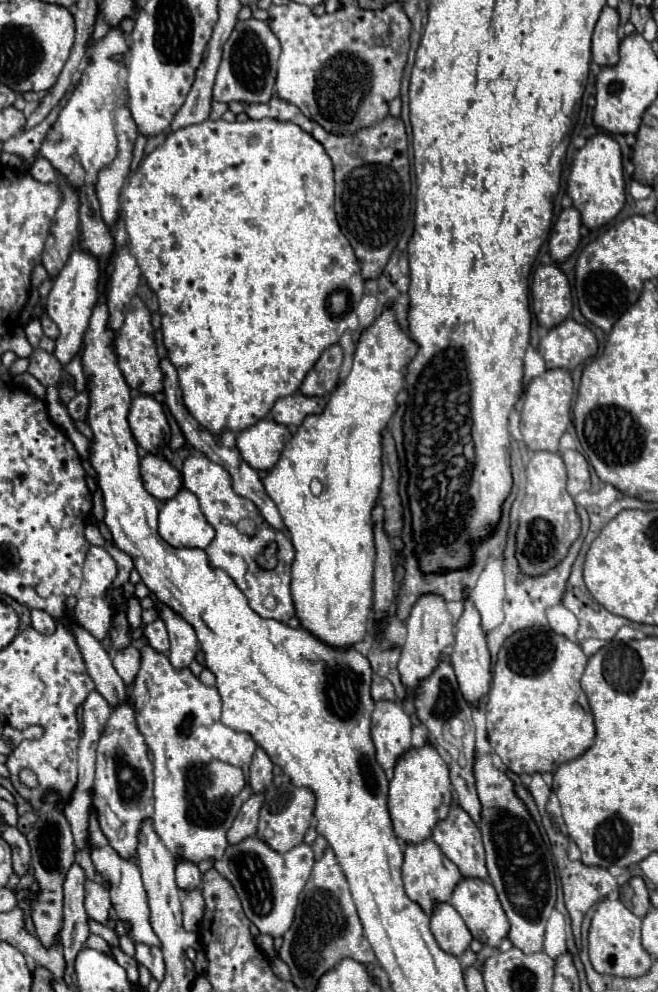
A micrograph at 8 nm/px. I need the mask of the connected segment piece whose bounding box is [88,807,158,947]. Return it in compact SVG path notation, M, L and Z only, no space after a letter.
M90 807L90 819L88 819L88 843L90 843L90 857L94 863L96 873L102 875L102 879L108 883L110 889L110 901L112 901L112 909L116 913L116 917L120 921L126 921L130 925L128 929L128 937L134 943L144 943L144 945L156 945L158 947L158 937L150 925L150 907L148 907L148 895L146 889L142 885L142 877L140 877L140 869L136 865L136 859L124 859L120 857L108 843L108 839L104 837L104 833L100 831L98 819L96 819L96 811L94 807Z

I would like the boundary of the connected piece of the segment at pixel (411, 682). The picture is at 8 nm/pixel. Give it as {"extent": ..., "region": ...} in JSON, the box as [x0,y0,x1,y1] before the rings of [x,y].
{"extent":[398,593,454,699],"region":[[[424,593],[418,597],[414,607],[410,609],[410,615],[406,619],[408,637],[402,647],[398,671],[402,677],[402,683],[408,687],[408,699],[412,699],[412,687],[416,687],[416,679],[424,679],[424,675],[432,673],[432,667],[436,667],[440,653],[452,643],[454,639],[454,623],[452,615],[446,609],[446,601],[440,595]]]}

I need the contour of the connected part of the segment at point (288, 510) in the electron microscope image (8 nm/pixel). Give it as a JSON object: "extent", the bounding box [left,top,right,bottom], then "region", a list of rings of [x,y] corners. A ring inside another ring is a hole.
{"extent":[262,307,418,647],"region":[[[384,307],[384,311],[380,313],[380,317],[374,319],[374,323],[370,327],[366,327],[360,333],[360,341],[356,345],[354,351],[354,365],[352,371],[348,373],[348,377],[332,391],[328,405],[324,407],[324,411],[320,415],[308,415],[302,425],[298,427],[298,431],[292,435],[292,439],[284,445],[282,455],[278,459],[278,463],[274,465],[272,471],[268,471],[268,475],[262,479],[262,485],[266,489],[266,493],[270,495],[270,499],[276,503],[286,529],[290,531],[290,539],[294,543],[296,549],[296,557],[294,557],[294,565],[292,565],[292,599],[296,605],[296,617],[300,619],[302,627],[306,631],[312,631],[312,635],[316,635],[318,639],[324,639],[324,643],[332,643],[332,647],[350,647],[358,641],[364,639],[366,635],[366,627],[368,627],[368,615],[372,609],[372,595],[374,595],[374,525],[372,525],[372,509],[378,503],[378,495],[380,495],[380,483],[382,483],[382,431],[386,429],[388,421],[392,419],[392,415],[398,409],[396,403],[396,395],[404,389],[404,367],[412,361],[412,357],[416,355],[418,345],[416,341],[410,339],[408,333],[404,333],[394,317],[392,307]],[[318,479],[322,483],[322,493],[318,497],[312,495],[310,491],[310,481]]]}

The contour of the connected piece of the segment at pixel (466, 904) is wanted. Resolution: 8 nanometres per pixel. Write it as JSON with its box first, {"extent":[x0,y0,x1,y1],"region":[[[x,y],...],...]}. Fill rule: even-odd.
{"extent":[450,877,508,947],"region":[[[462,877],[458,881],[458,885],[454,887],[454,893],[452,893],[452,899],[450,899],[450,905],[460,913],[460,917],[464,919],[464,923],[468,925],[470,933],[482,941],[484,945],[490,945],[490,947],[498,947],[500,941],[508,935],[508,919],[506,919],[506,913],[498,901],[498,895],[496,895],[496,889],[482,881],[482,879],[476,879],[476,877]]]}

